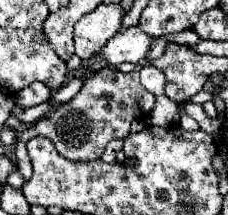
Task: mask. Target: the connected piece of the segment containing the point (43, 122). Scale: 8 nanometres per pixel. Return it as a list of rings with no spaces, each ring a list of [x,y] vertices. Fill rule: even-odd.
[[[142,59],[142,64],[137,63],[134,70],[129,73],[116,71],[116,69],[100,69],[96,75],[84,81],[82,89],[72,101],[58,105],[58,109],[52,111],[48,117],[42,117],[38,123],[28,127],[18,137],[18,145],[16,145],[18,169],[22,177],[29,180],[33,174],[30,157],[26,153],[26,143],[32,137],[40,135],[50,139],[56,145],[56,151],[70,161],[98,159],[112,139],[126,137],[130,133],[130,123],[134,119],[142,119],[154,105],[154,95],[146,91],[140,83],[140,70],[147,64],[151,65],[151,62]]]

